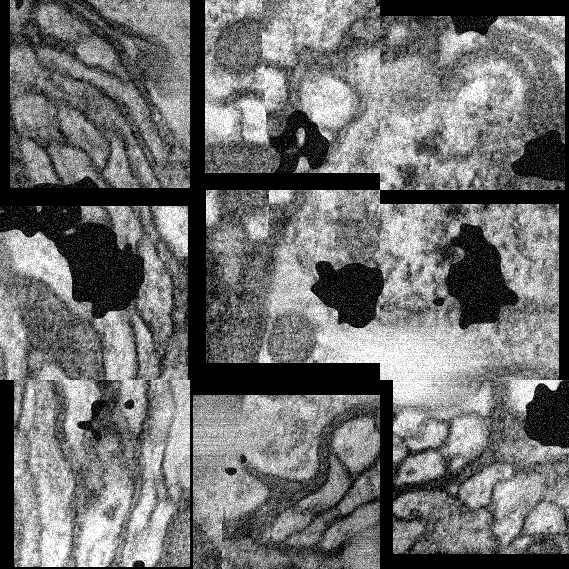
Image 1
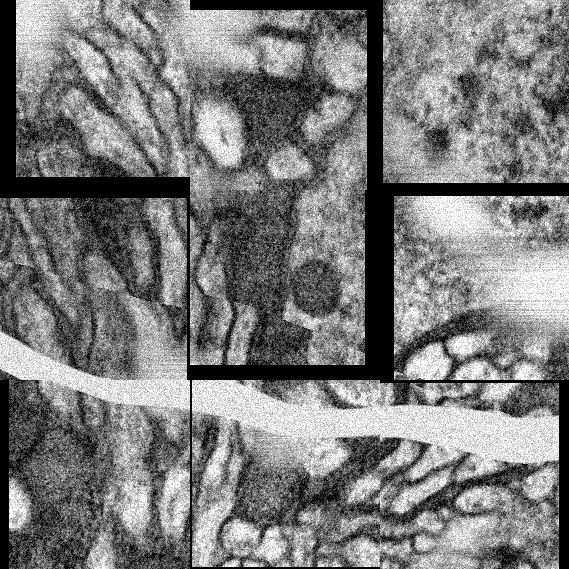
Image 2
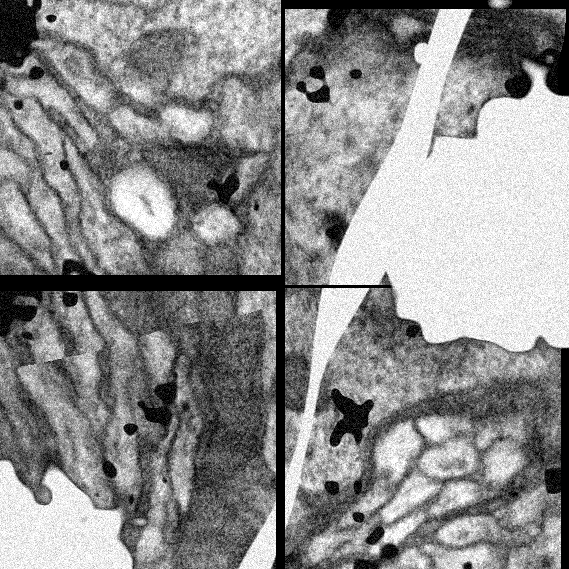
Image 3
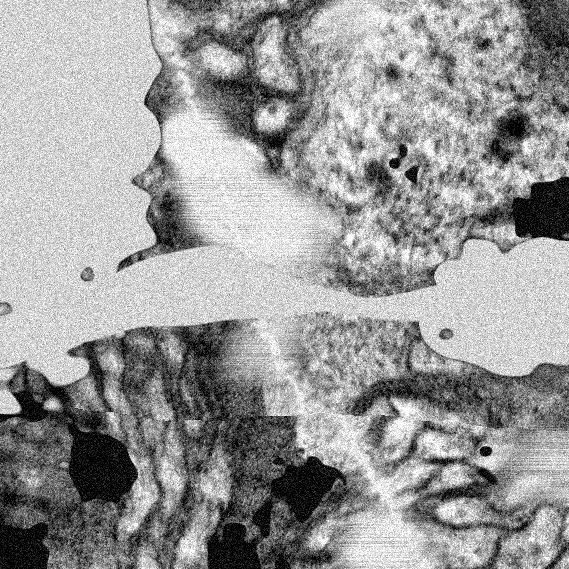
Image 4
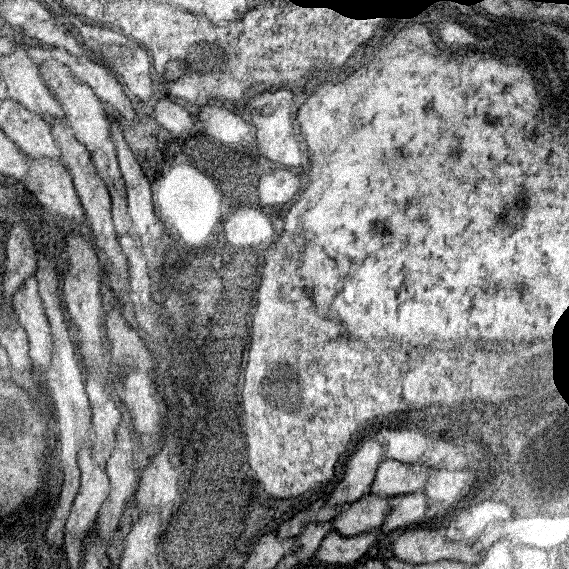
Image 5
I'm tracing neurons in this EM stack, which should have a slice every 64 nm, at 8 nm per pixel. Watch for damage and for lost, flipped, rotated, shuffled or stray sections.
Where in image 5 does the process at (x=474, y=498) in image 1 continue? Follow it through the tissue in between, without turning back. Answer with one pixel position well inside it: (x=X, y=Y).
(x=471, y=524)

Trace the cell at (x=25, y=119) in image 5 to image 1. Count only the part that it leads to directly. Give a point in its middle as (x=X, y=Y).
(x=72, y=166)

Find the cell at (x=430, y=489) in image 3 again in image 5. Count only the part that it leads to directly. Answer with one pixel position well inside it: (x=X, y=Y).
(x=365, y=517)

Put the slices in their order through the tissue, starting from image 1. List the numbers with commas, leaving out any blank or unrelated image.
1, 2, 3, 4, 5

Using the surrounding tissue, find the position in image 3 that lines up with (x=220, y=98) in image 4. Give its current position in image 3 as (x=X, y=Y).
(x=184, y=162)

